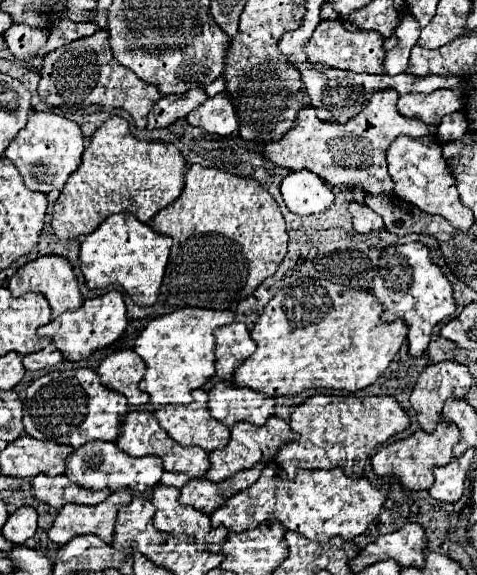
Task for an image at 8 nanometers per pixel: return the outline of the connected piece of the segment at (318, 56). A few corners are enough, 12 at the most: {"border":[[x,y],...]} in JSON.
{"border":[[320,20],[304,52],[312,64],[380,74],[378,32]]}

